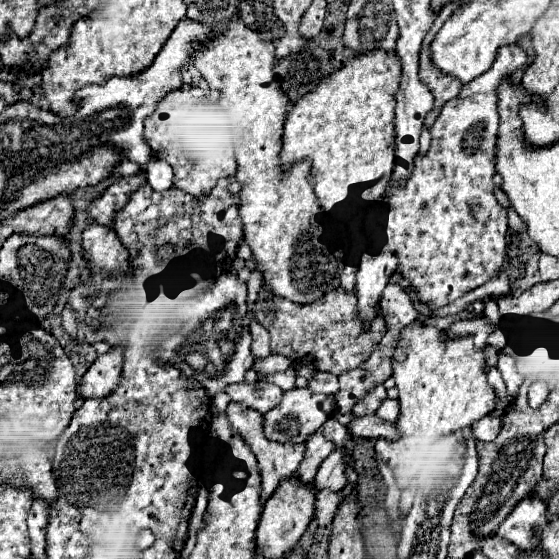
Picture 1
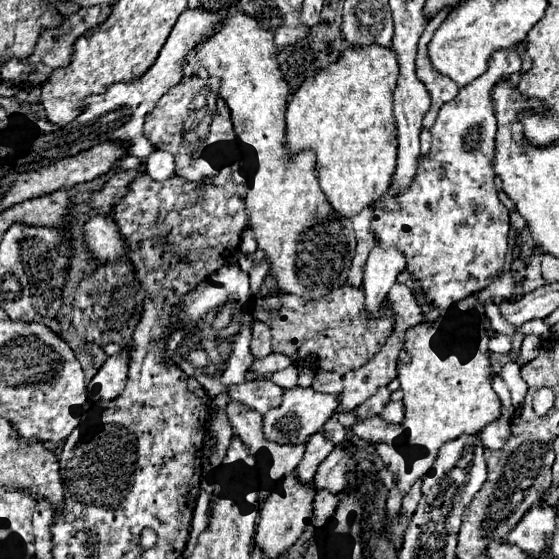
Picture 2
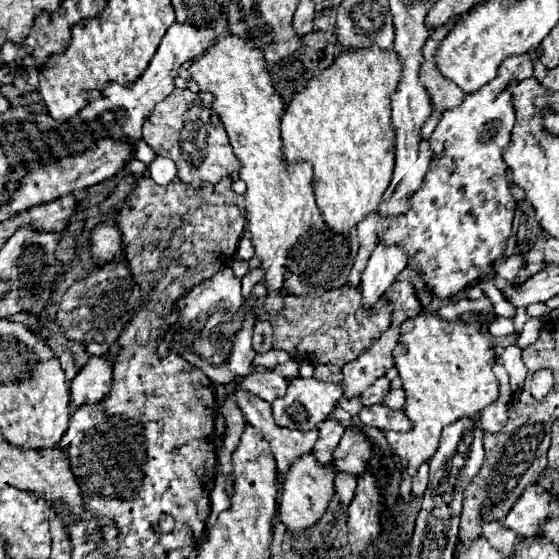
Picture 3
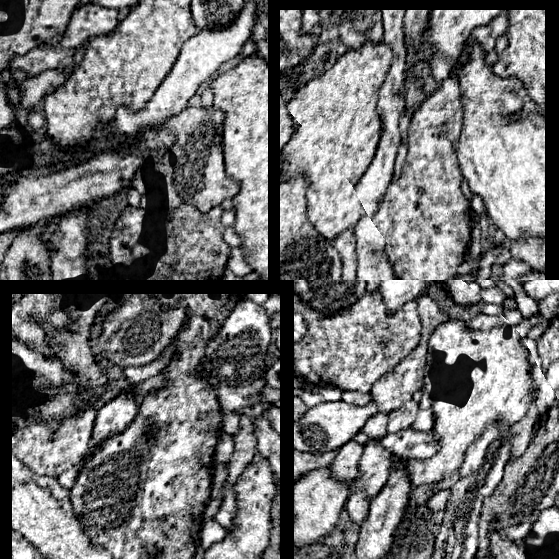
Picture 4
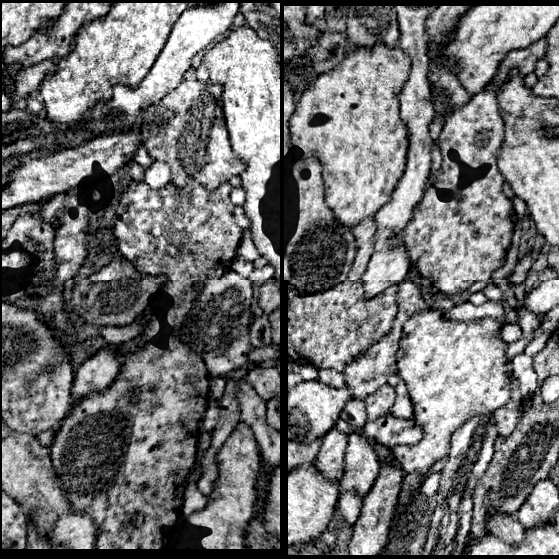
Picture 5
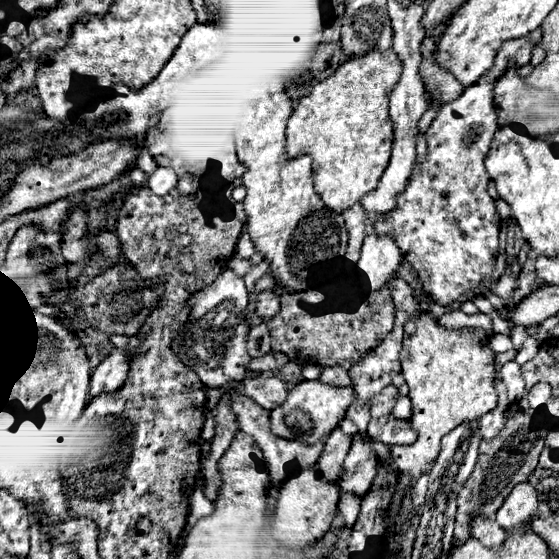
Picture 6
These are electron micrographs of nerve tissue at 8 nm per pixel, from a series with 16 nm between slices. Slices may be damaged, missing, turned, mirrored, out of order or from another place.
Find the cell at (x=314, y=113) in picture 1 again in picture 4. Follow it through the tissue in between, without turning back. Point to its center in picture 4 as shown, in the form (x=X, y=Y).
(x=334, y=118)

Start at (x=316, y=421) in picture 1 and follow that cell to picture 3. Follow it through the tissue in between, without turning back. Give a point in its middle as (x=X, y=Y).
(x=309, y=401)

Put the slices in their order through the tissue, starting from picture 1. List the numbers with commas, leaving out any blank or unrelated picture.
1, 2, 3, 6, 5, 4

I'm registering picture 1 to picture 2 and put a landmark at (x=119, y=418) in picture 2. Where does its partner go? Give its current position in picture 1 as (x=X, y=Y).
(x=114, y=417)

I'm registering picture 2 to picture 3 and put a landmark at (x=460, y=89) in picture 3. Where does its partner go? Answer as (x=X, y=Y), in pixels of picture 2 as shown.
(x=454, y=82)

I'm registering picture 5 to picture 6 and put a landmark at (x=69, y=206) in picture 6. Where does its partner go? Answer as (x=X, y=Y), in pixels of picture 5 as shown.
(x=69, y=199)

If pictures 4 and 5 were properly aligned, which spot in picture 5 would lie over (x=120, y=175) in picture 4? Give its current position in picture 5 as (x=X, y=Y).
(x=123, y=152)

